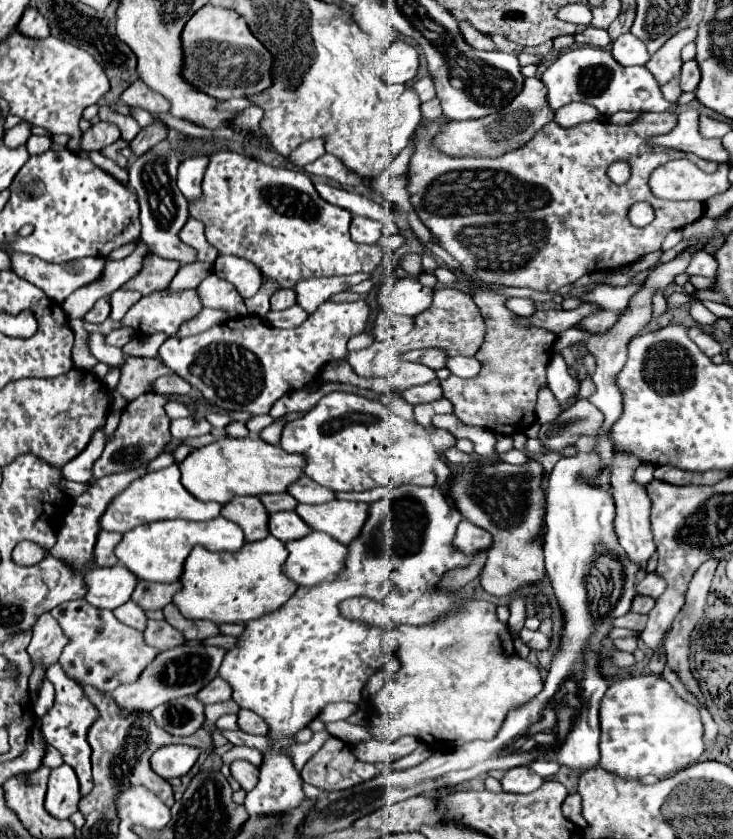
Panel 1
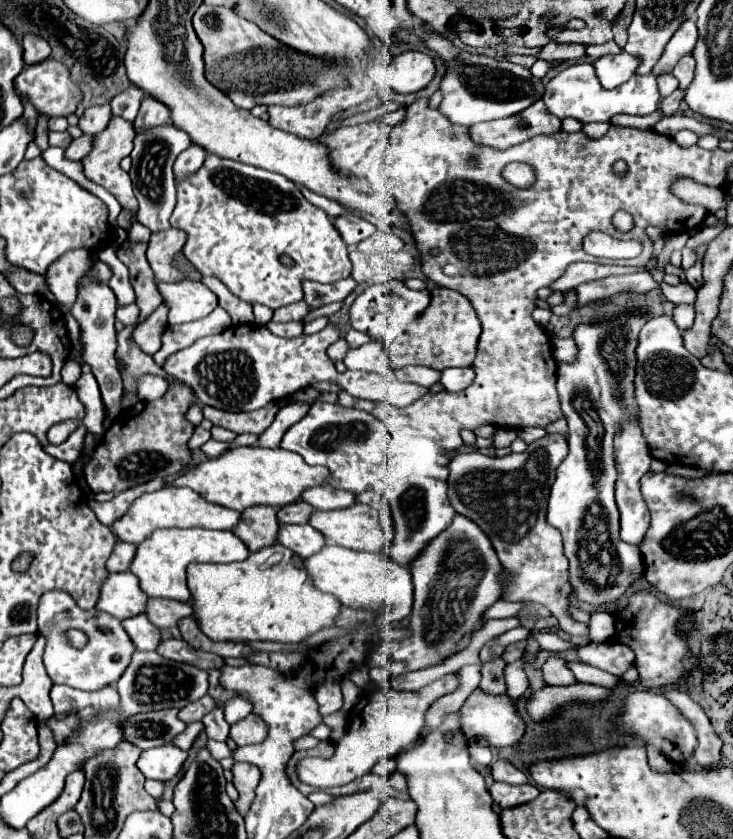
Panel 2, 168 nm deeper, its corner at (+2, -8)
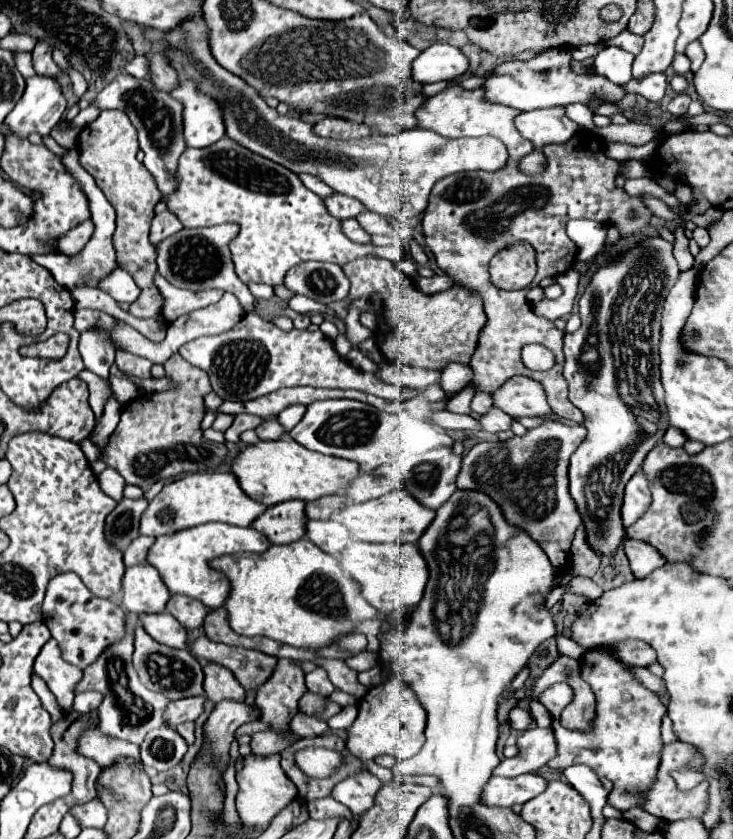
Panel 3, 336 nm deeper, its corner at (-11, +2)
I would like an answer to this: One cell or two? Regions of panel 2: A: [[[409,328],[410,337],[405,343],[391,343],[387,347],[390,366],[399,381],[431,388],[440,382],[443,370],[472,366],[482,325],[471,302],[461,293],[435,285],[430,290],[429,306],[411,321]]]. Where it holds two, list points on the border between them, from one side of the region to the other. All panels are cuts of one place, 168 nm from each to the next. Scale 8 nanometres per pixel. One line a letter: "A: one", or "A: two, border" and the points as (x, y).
A: two, border (394, 370), (409, 364), (423, 364), (440, 372)

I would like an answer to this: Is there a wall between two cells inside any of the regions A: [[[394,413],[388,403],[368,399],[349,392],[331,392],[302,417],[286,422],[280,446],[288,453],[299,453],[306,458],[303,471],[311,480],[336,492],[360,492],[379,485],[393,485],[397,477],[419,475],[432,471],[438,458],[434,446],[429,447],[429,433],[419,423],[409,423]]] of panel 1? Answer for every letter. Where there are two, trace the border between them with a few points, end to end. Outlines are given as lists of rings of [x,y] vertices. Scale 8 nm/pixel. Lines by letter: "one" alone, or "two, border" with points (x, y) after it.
A: one

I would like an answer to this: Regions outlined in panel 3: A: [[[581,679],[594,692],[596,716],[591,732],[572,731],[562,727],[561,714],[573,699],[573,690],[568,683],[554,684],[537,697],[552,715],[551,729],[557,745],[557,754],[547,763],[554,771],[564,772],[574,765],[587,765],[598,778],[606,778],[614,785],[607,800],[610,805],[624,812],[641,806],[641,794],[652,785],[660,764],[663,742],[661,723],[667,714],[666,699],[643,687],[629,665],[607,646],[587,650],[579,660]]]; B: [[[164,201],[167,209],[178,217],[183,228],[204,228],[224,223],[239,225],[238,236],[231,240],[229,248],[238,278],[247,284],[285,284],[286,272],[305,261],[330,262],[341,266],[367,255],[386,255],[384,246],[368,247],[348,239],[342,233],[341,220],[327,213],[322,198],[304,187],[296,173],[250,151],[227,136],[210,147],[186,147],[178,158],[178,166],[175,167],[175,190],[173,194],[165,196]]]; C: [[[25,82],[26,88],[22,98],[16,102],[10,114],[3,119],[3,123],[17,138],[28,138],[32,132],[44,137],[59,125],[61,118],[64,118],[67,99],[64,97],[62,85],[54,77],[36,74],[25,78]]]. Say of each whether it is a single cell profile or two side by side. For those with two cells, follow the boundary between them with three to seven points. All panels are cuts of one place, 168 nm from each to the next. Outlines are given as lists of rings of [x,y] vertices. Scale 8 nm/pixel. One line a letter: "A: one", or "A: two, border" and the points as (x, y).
A: one
B: one
C: one

